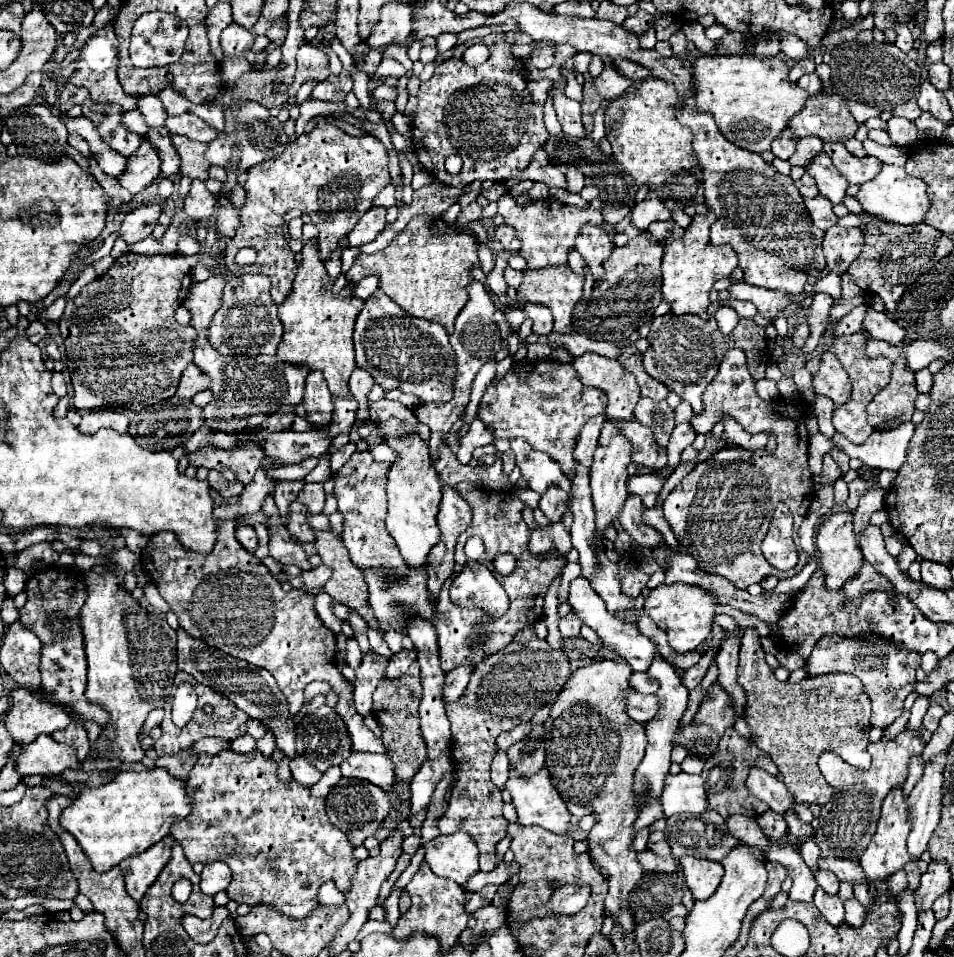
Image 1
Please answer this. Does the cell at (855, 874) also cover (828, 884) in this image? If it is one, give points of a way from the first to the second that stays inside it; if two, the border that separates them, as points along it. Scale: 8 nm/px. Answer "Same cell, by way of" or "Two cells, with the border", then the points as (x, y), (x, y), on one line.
Two cells, with the border (819, 869), (829, 870), (829, 873), (836, 874), (838, 880), (840, 881)

